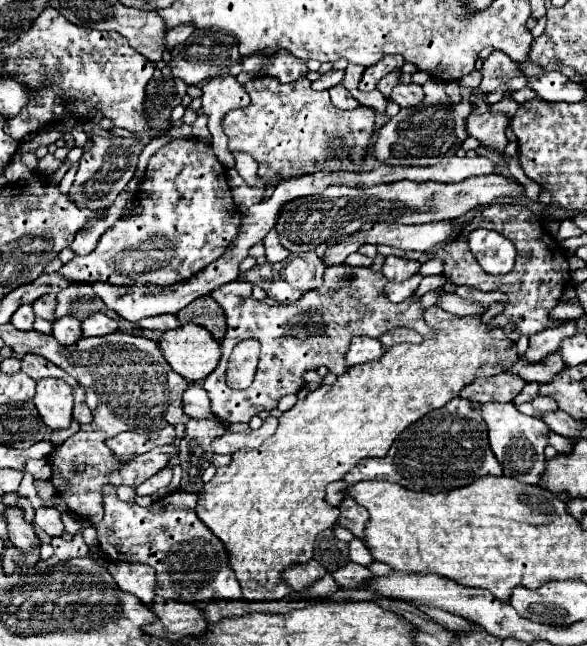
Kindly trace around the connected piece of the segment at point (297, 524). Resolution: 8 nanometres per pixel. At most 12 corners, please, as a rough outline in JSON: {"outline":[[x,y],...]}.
{"outline":[[430,307],[392,345],[284,411],[204,485],[196,515],[246,601],[334,525],[326,485],[516,343]]}

